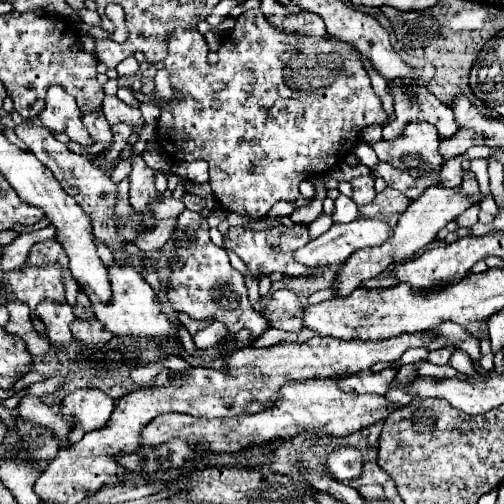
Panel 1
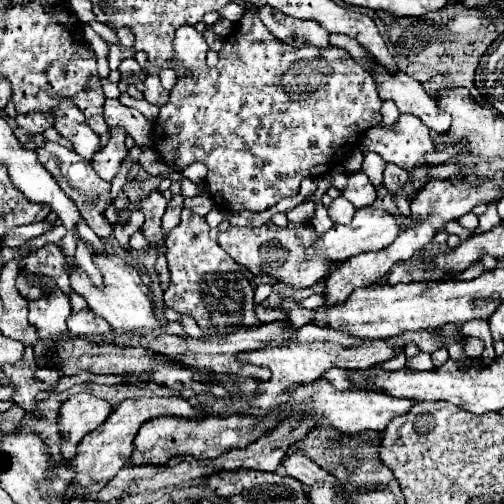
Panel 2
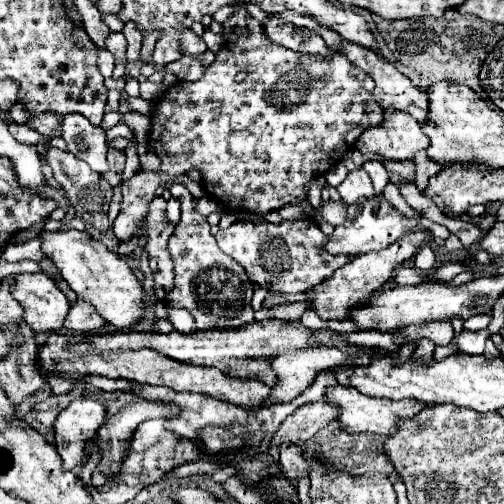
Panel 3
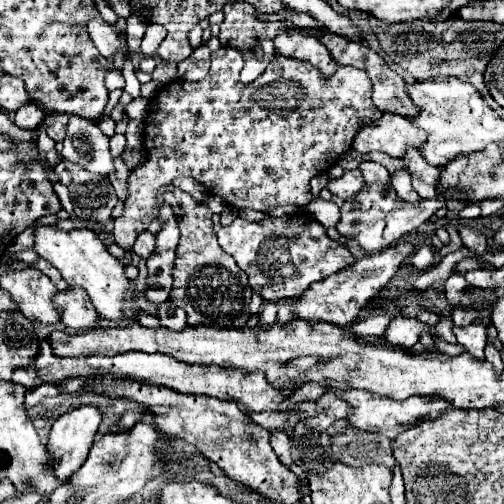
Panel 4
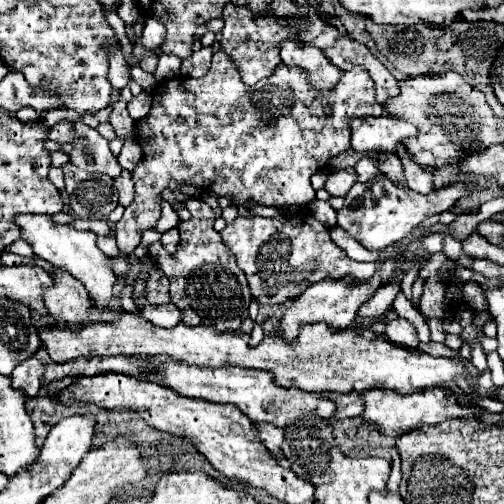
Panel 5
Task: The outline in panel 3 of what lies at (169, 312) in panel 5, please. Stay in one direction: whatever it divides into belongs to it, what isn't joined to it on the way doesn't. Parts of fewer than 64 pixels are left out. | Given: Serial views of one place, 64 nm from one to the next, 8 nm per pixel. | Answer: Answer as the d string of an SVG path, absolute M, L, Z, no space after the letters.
M174 310L174 314L168 314L166 320L168 320L178 332L184 332L184 334L196 330L196 328L194 328L194 320L192 320L192 316L190 316L188 310Z

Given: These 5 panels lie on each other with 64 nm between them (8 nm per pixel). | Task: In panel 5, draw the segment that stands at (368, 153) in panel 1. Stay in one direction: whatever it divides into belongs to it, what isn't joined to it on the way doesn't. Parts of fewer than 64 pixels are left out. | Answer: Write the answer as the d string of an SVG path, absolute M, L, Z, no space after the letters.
M372 158L358 160L356 166L354 166L354 170L356 170L356 180L358 182L368 182L372 176L378 176L380 174L380 170L376 168L376 164L374 164Z

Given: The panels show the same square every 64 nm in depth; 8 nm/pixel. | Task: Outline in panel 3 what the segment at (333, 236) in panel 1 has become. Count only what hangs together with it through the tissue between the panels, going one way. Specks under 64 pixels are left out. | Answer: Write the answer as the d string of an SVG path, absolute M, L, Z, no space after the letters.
M382 194L372 196L372 200L358 200L356 204L346 206L346 222L334 228L334 234L330 236L328 244L324 246L332 254L366 254L366 252L376 252L382 248L388 248L394 244L406 230L414 228L418 224L416 218L406 218L402 212L398 212Z

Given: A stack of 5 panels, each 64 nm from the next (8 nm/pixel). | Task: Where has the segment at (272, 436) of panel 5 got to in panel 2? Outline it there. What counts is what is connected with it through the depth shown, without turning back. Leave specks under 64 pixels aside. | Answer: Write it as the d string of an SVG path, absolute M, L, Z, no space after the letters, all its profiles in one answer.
M304 452L286 454L280 466L282 466L280 472L294 476L296 480L300 480L306 486L312 486L316 480L328 480L330 478L330 474L324 472L318 464L314 464L308 456L304 456Z

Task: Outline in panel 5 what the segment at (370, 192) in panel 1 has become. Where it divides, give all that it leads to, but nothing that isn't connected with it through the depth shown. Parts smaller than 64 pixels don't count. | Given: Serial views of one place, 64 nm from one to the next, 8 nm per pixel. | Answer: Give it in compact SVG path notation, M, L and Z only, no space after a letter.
M344 168L328 174L324 190L332 196L346 196L354 184L356 184L356 172L352 168Z

